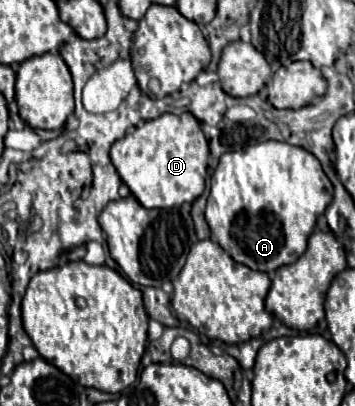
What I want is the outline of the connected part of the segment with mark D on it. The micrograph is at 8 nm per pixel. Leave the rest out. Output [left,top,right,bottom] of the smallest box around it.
[109,112,209,208]

